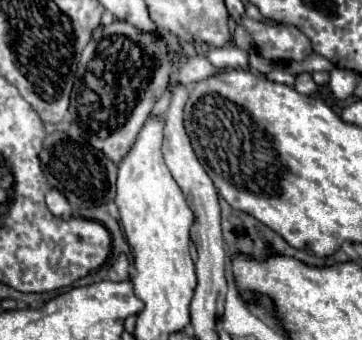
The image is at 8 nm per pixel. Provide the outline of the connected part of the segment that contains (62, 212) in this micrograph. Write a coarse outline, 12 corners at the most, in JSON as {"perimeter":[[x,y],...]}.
{"perimeter":[[50,189],[46,205],[60,219],[70,219],[72,207],[58,189]]}

